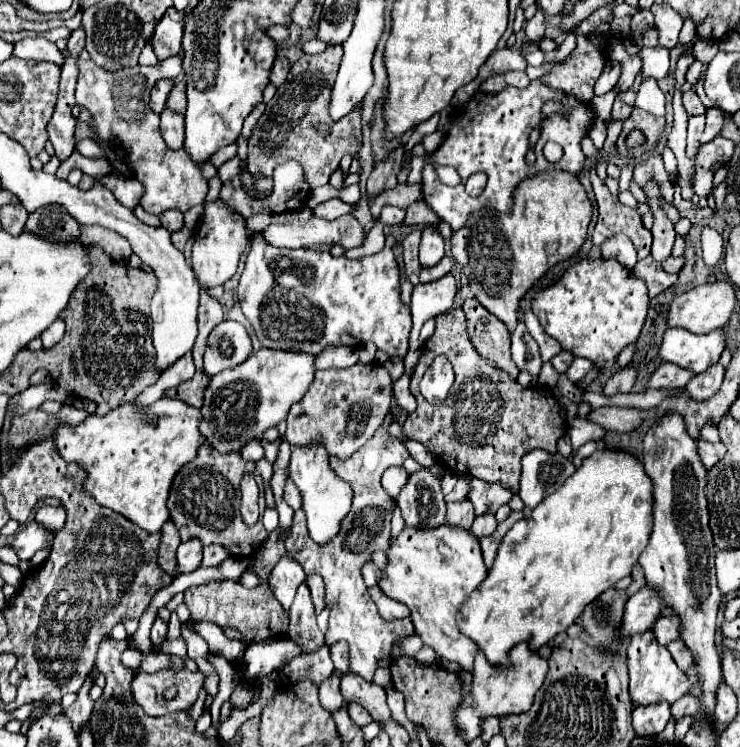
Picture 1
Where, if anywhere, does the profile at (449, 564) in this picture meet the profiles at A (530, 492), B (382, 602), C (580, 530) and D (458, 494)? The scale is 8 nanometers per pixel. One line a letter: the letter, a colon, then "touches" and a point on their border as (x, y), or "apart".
A: apart
B: touches (395, 600)
C: touches (459, 613)
D: apart

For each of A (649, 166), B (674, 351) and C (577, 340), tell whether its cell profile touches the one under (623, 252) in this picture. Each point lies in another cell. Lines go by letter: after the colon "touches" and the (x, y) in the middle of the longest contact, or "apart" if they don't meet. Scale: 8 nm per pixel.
A: apart
B: apart
C: touches (618, 262)

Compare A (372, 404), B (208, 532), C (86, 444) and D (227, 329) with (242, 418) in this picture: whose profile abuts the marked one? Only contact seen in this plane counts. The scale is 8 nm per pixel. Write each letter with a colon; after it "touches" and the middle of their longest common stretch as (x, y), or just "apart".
A: touches (303, 396)
B: touches (220, 451)
C: touches (200, 429)
D: touches (232, 367)

